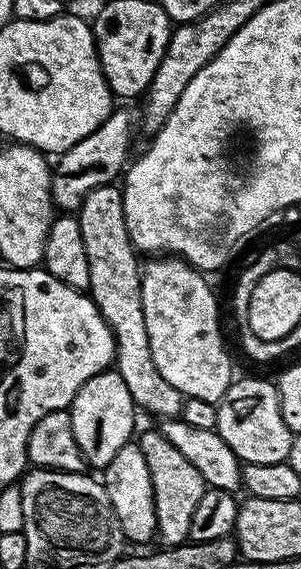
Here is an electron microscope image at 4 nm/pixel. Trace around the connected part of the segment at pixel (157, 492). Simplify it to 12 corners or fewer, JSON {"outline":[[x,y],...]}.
{"outline":[[163,432],[138,437],[154,487],[156,537],[190,538],[205,491],[198,467]]}

